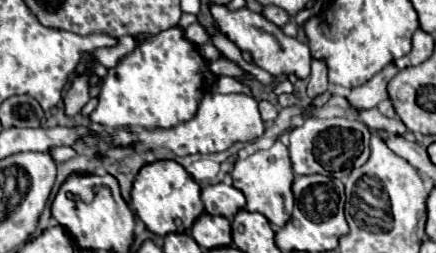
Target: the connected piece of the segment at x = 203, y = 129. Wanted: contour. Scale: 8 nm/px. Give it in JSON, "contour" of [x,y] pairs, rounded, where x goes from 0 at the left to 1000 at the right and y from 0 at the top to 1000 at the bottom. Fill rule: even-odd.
{"contour":[[[470,368],[452,447],[443,455],[438,478],[424,478],[397,510],[259,510],[255,526],[241,526],[241,542],[264,542],[273,573],[296,573],[300,542],[319,542],[337,589],[369,589],[383,581],[401,597],[406,613],[433,613],[433,605],[498,605],[525,589],[534,565],[571,565],[594,549],[608,526],[608,486],[599,470],[589,399],[567,375],[493,375],[493,368]]]}

